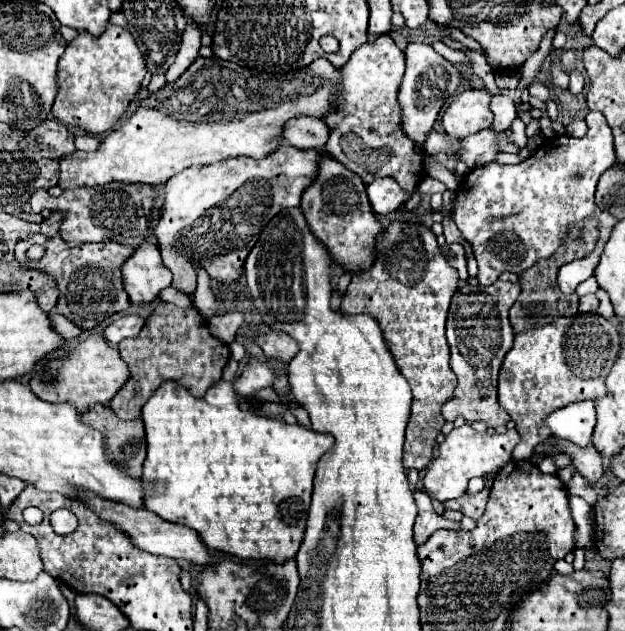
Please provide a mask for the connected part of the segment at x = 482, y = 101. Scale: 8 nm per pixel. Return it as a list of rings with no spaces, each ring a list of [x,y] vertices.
[[[465,90],[447,106],[443,114],[443,130],[453,138],[465,138],[493,122],[491,96],[487,90]]]

